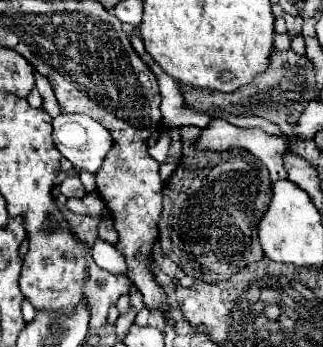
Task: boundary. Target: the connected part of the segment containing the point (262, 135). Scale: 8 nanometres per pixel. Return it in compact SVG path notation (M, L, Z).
M212 119L196 137L194 147L200 151L230 151L230 149L244 149L252 155L256 155L256 159L260 159L264 163L264 167L270 171L270 179L278 181L278 179L286 179L286 169L284 169L284 155L290 151L290 137L280 133L280 135L270 135L262 129L246 129L246 127L236 127L224 119Z

